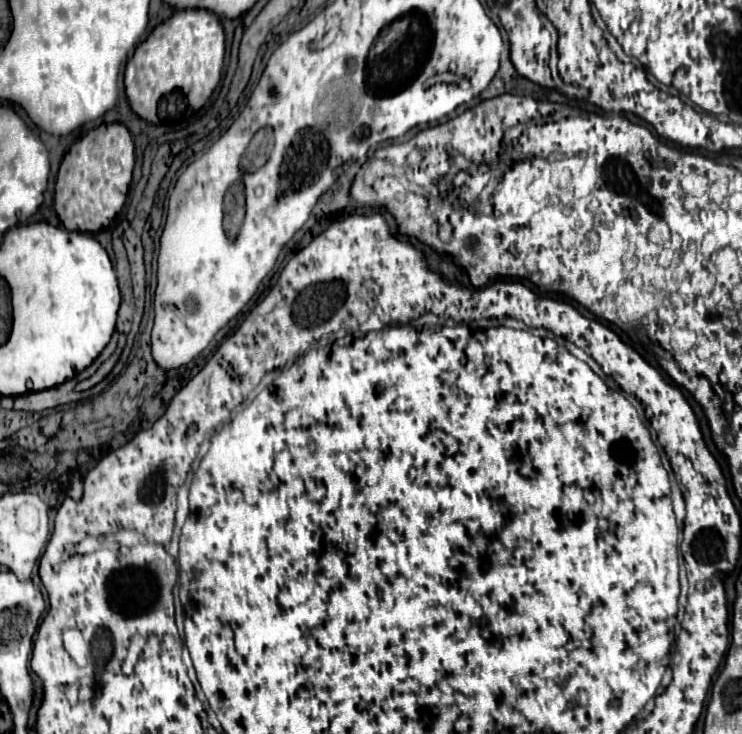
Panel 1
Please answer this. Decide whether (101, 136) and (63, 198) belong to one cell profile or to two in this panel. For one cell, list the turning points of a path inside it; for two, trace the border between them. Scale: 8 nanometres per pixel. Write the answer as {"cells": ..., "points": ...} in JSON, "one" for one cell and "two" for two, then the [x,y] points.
{"cells":"one","points":[[66,192]]}

